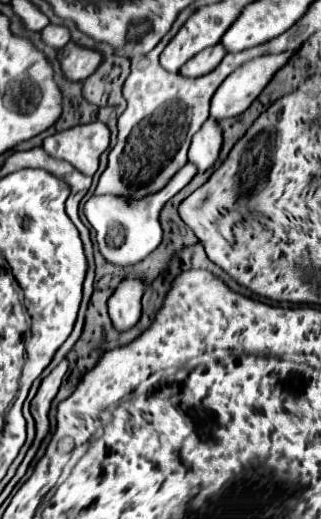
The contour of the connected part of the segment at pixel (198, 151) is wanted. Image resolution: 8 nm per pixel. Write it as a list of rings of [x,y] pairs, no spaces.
[[[209,117],[199,133],[193,137],[191,149],[189,149],[189,161],[193,161],[199,167],[199,173],[209,169],[219,155],[223,141],[223,133],[219,133],[219,121]]]

